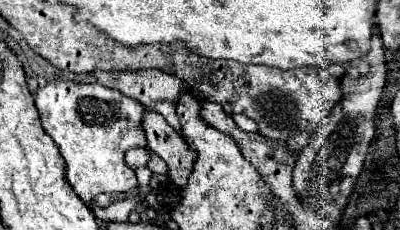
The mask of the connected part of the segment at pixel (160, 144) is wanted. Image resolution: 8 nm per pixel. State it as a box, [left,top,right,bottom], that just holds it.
[142,109,194,187]

